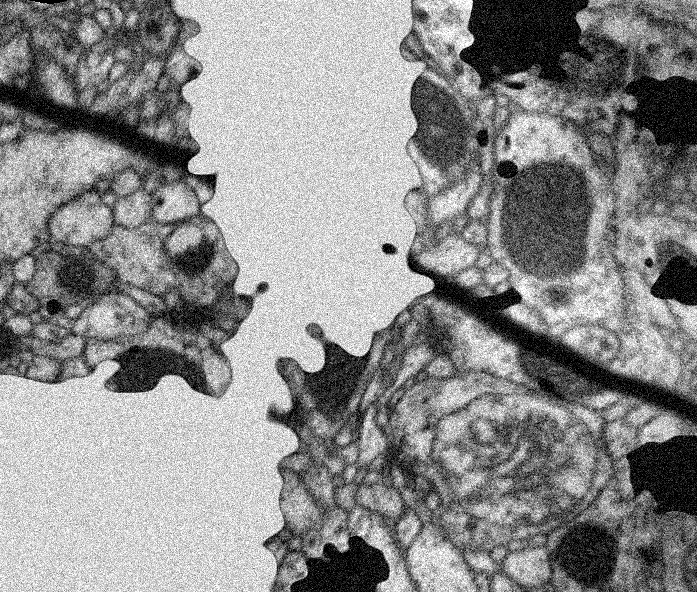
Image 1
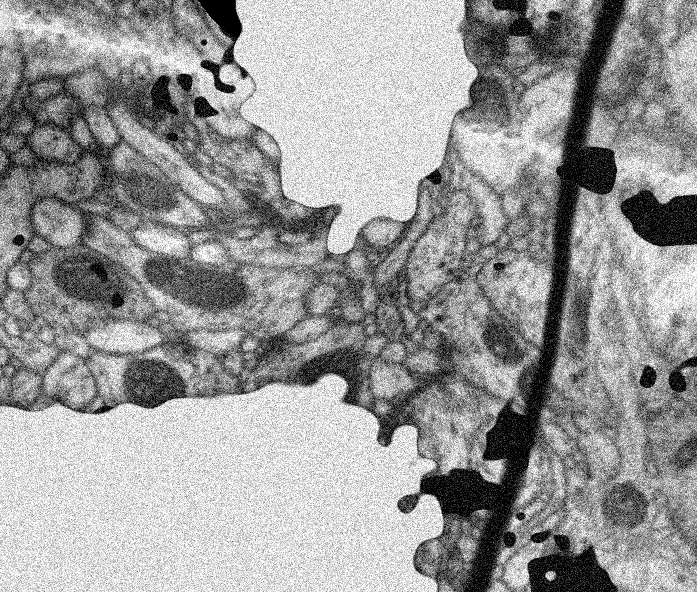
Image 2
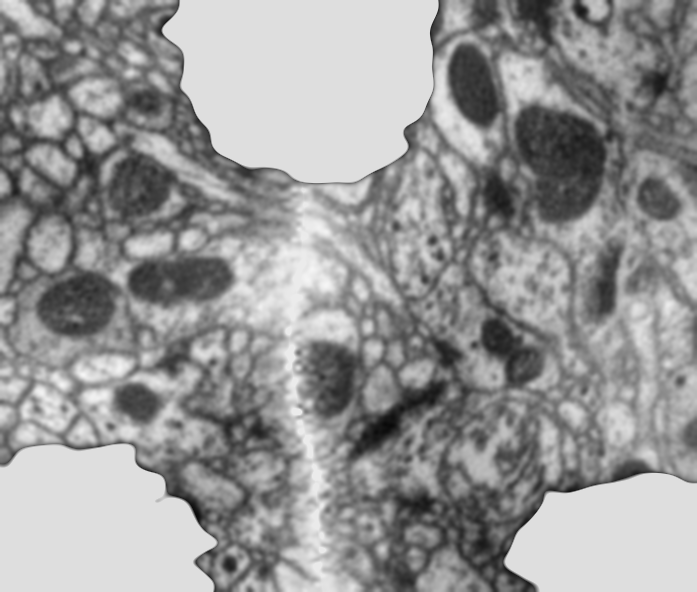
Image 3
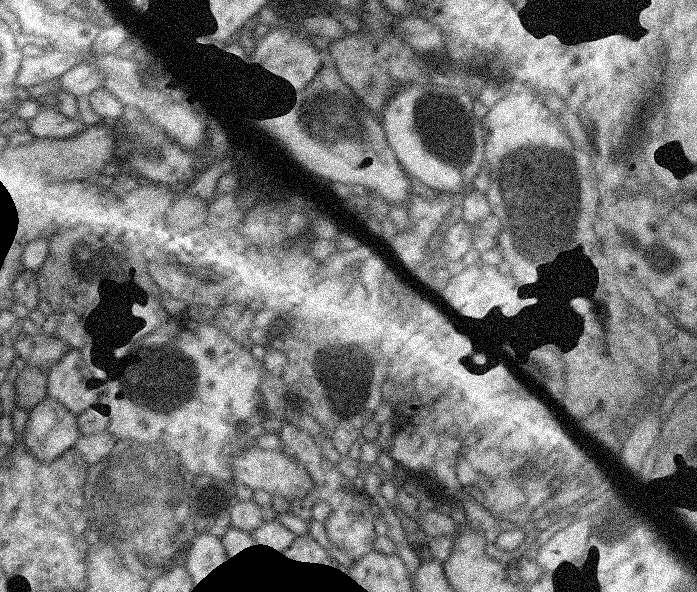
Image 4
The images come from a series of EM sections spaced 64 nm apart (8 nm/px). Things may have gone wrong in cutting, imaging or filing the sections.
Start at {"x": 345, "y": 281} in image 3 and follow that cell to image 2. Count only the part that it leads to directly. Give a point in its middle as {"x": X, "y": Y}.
{"x": 322, "y": 300}

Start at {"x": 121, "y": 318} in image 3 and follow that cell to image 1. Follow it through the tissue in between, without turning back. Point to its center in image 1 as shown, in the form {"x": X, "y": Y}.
{"x": 62, "y": 281}

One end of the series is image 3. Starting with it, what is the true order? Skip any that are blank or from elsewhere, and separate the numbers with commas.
3, 2, 4, 1

